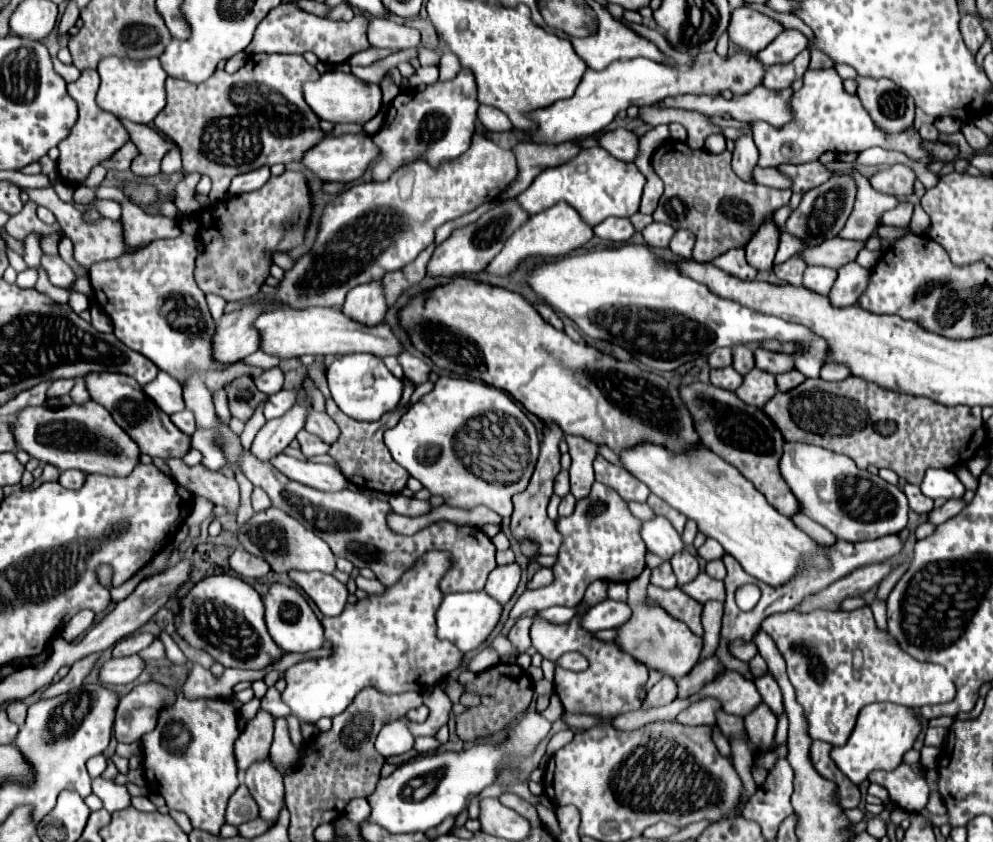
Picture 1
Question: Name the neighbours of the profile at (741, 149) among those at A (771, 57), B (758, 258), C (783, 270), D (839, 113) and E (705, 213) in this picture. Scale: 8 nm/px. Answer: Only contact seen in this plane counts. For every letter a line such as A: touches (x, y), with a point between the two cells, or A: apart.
A: apart
B: apart
C: apart
D: touches (755, 144)
E: touches (735, 172)

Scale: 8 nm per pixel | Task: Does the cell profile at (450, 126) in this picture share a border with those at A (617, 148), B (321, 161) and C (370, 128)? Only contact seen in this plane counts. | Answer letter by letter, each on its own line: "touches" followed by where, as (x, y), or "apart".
A: apart
B: touches (378, 150)
C: touches (381, 124)

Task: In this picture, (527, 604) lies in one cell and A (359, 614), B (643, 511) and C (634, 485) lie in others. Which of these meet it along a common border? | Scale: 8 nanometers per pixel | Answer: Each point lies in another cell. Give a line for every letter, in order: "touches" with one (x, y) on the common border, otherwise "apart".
A: apart
B: touches (631, 512)
C: touches (611, 489)

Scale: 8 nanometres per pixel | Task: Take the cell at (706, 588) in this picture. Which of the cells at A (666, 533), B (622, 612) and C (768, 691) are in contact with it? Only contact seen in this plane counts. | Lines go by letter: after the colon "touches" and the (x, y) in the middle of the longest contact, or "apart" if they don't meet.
A: apart
B: apart
C: apart

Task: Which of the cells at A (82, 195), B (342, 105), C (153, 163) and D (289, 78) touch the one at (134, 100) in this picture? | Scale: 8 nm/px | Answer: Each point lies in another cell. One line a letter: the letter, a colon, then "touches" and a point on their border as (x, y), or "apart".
A: apart
B: apart
C: touches (135, 122)
D: touches (165, 100)

